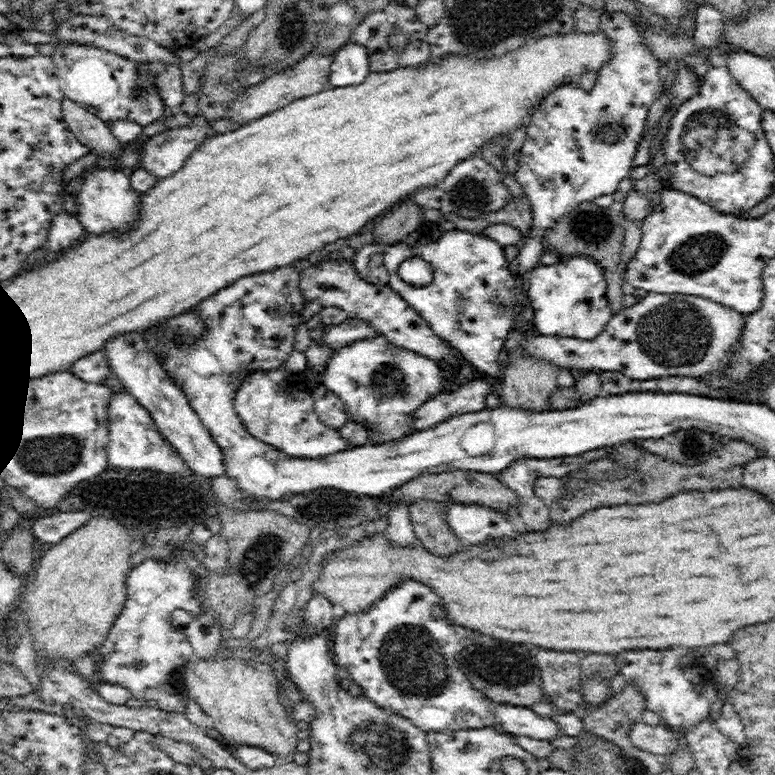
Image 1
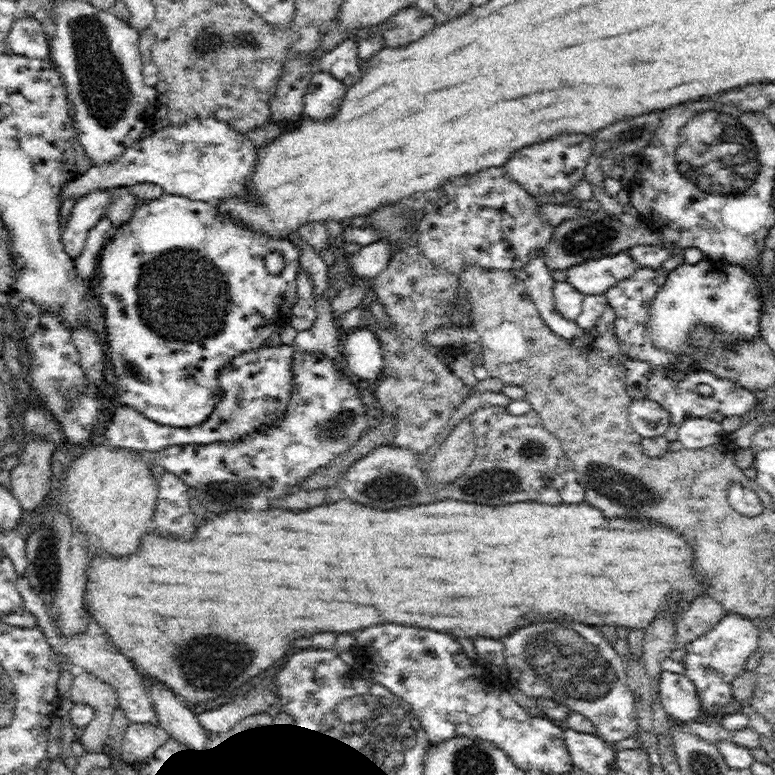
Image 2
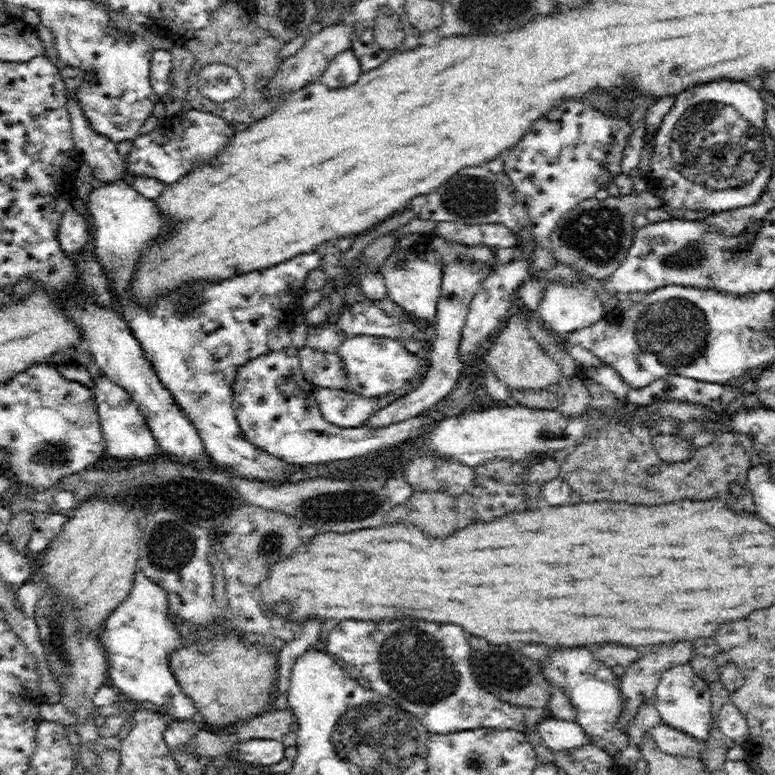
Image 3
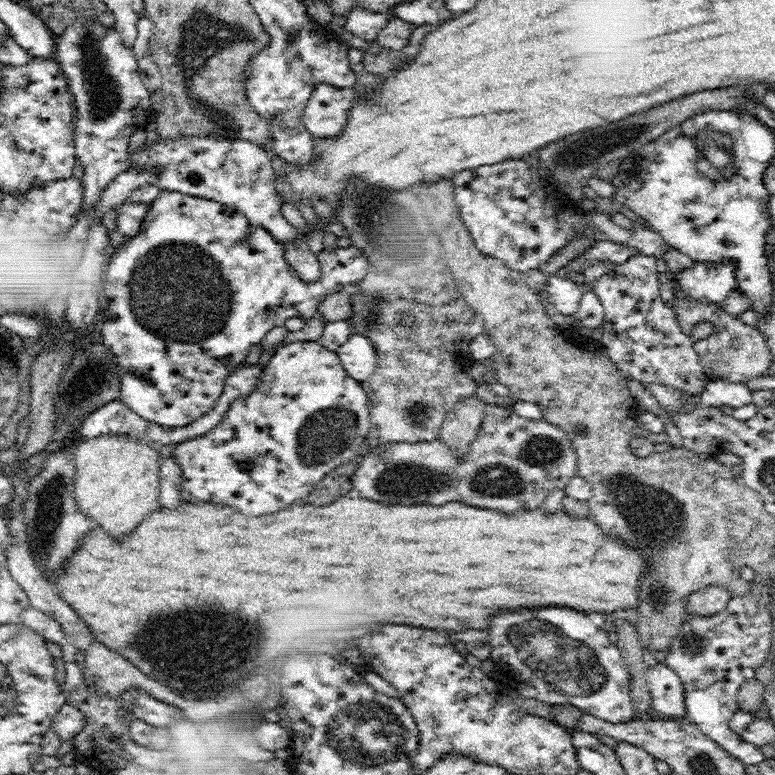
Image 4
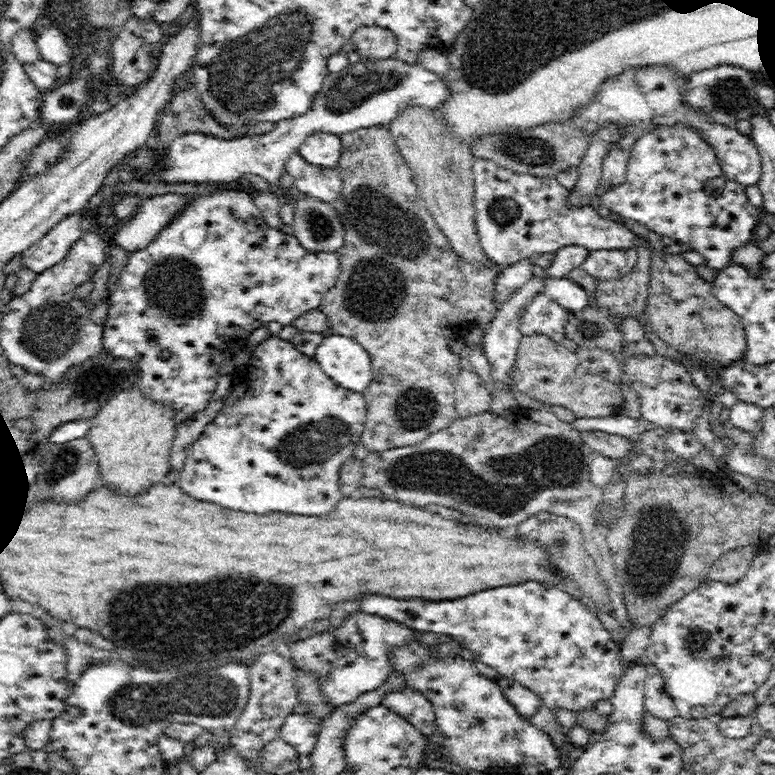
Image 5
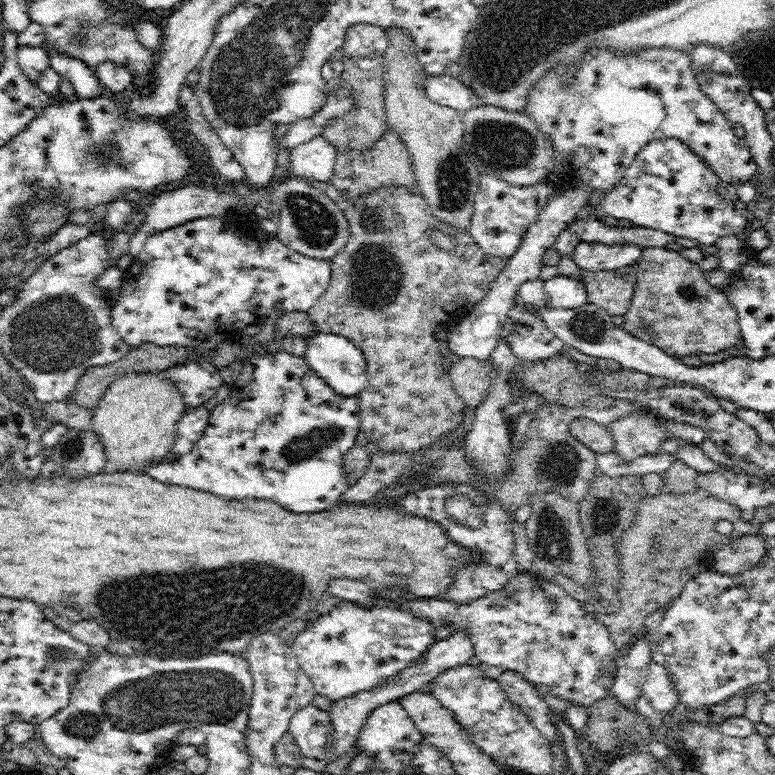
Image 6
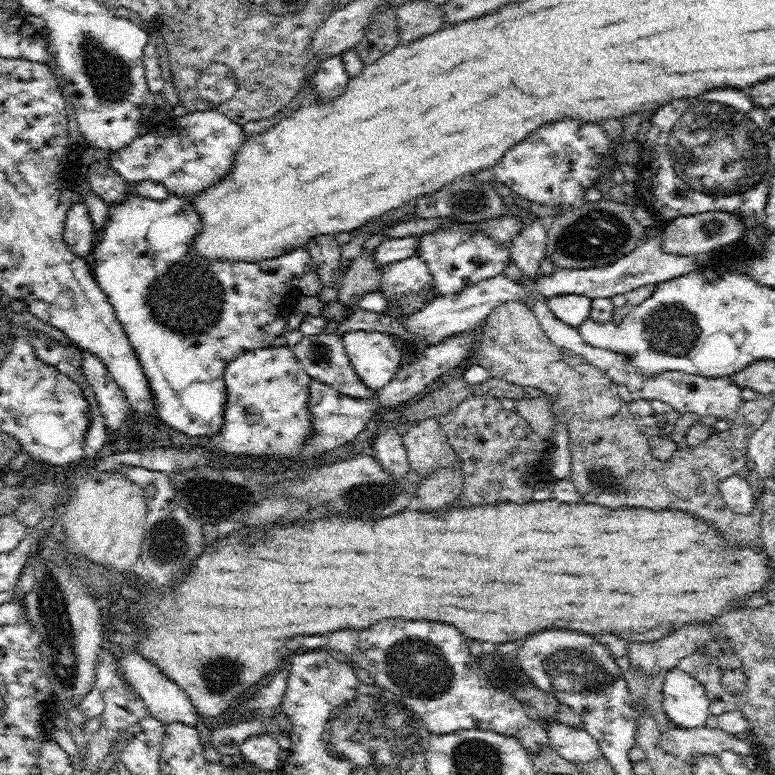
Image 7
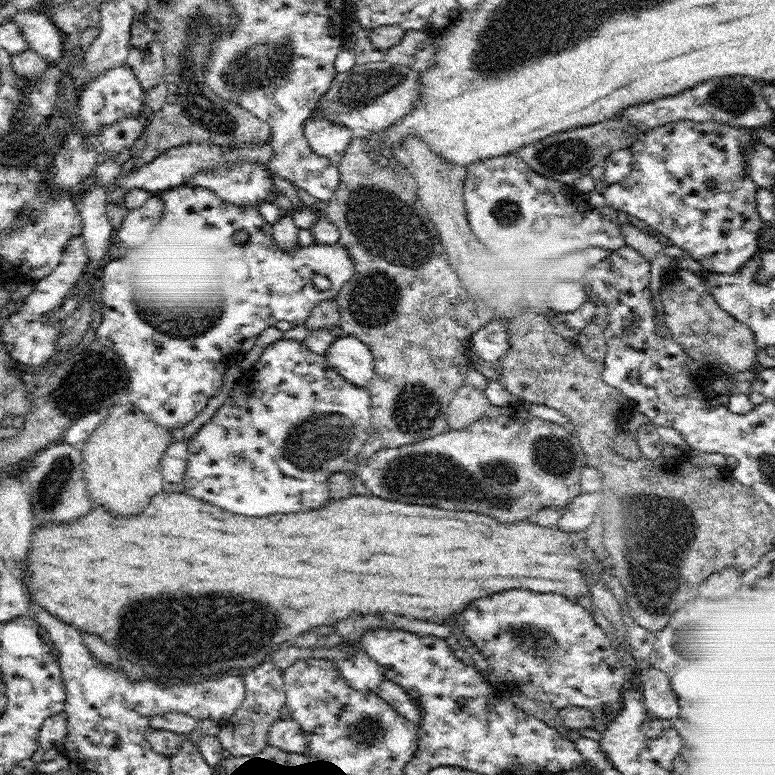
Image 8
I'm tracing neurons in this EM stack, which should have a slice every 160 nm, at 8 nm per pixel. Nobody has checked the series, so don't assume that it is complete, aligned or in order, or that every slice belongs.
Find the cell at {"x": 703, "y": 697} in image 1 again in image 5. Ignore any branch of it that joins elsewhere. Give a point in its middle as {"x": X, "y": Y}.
{"x": 658, "y": 701}

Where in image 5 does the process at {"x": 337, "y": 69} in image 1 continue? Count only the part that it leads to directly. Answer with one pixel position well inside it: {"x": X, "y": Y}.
{"x": 323, "y": 150}

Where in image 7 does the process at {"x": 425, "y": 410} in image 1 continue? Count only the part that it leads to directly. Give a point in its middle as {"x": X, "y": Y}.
{"x": 267, "y": 414}

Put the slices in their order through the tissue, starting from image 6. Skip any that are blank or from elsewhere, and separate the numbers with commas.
6, 5, 8, 4, 2, 7, 3, 1

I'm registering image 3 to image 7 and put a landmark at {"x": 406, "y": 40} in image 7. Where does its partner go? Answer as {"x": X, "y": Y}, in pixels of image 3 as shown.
{"x": 406, "y": 40}

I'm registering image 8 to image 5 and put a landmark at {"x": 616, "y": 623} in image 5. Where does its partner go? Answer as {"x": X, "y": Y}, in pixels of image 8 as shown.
{"x": 616, "y": 623}

